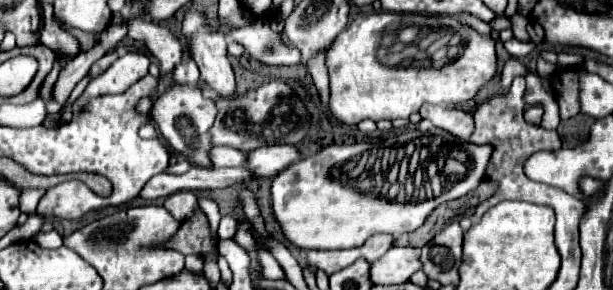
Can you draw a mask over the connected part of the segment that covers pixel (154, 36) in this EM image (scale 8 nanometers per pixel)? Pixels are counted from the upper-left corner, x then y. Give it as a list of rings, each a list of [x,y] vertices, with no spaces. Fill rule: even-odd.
[[[133,18],[133,22],[127,22],[125,26],[127,36],[133,40],[145,40],[149,52],[159,60],[159,80],[167,76],[175,64],[181,62],[181,44],[167,28],[141,18]]]

